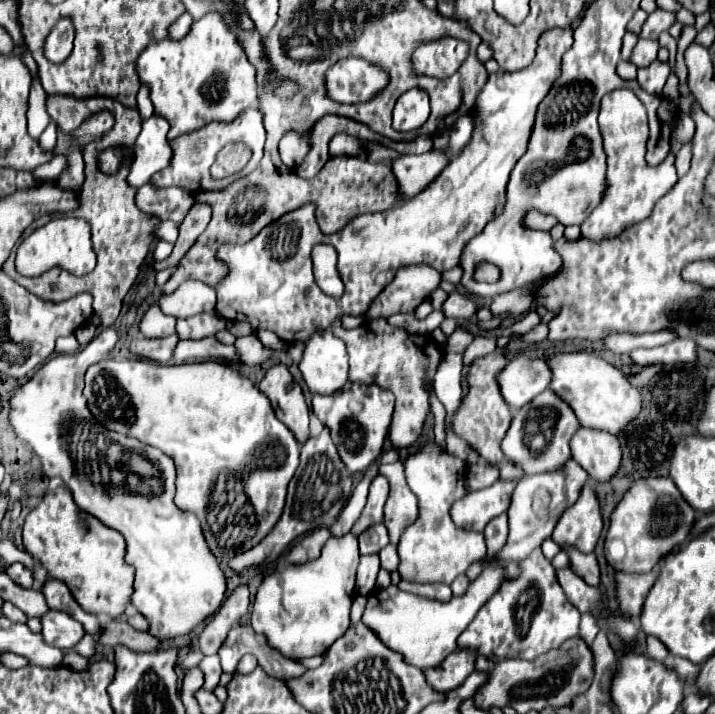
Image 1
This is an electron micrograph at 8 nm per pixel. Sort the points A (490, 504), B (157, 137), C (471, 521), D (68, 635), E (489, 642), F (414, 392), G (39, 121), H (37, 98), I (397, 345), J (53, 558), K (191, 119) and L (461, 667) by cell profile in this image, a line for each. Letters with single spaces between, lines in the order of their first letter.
A C
B
D
E
F I
G H
J
K
L

